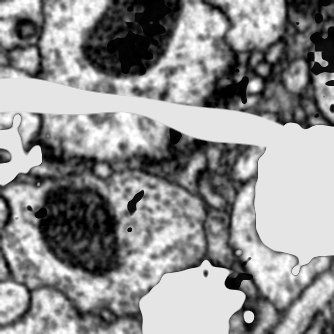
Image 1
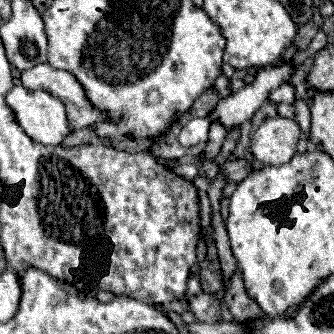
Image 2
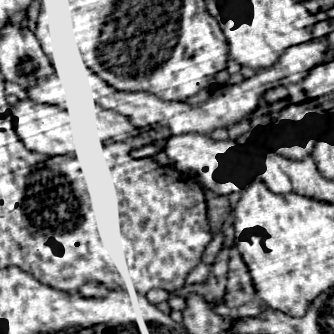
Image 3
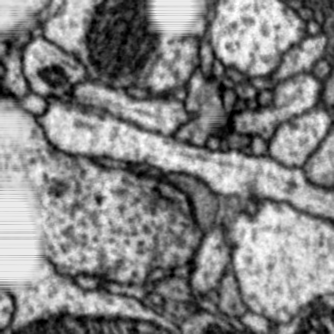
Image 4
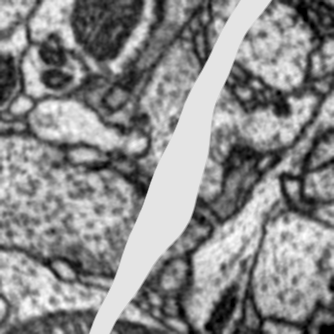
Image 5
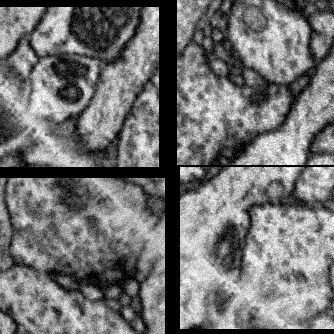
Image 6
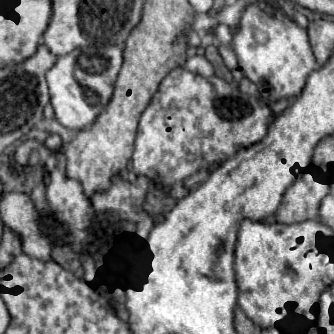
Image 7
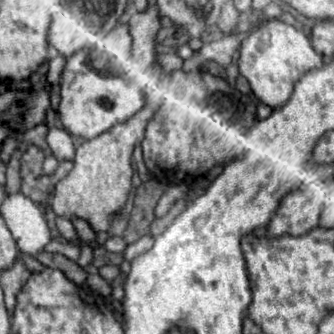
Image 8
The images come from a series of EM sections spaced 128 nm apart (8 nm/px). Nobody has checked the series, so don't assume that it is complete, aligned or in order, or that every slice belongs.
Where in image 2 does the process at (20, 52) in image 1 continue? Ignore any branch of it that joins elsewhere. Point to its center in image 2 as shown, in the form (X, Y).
(62, 85)

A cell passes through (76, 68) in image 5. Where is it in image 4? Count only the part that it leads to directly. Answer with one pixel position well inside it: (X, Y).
(51, 73)

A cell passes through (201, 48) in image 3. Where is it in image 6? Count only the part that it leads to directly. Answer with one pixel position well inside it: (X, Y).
(93, 12)

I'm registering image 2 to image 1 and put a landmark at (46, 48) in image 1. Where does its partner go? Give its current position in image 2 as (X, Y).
(45, 58)

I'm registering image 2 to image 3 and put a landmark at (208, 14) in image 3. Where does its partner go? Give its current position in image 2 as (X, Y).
(197, 18)

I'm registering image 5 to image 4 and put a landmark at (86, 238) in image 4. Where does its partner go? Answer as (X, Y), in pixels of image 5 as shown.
(70, 231)

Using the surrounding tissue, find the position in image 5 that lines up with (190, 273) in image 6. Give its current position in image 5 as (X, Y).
(194, 286)

